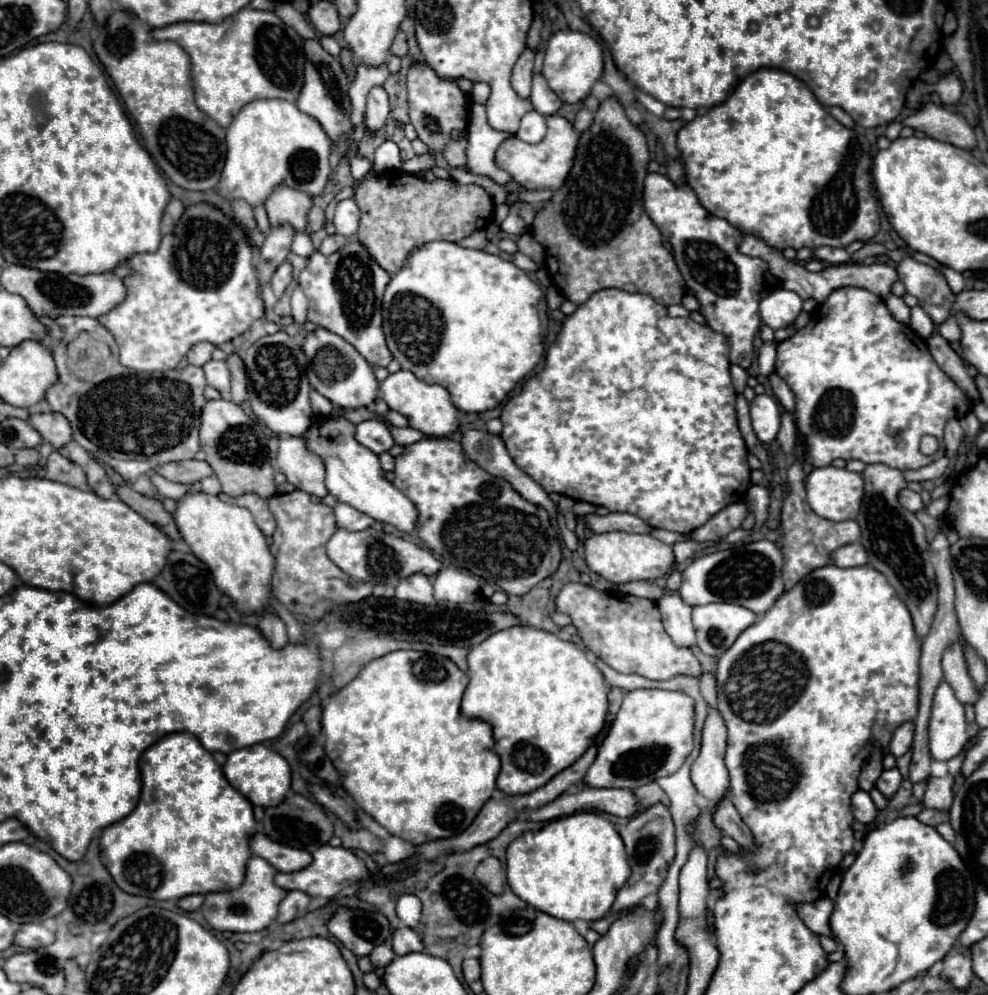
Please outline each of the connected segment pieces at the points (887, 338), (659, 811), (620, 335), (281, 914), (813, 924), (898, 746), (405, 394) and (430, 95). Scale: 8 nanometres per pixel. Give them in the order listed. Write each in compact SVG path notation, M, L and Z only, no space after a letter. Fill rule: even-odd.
M838 288L838 290L834 290L828 296L828 300L814 310L812 320L802 330L798 330L788 340L780 342L778 344L778 358L776 358L776 374L786 380L786 384L790 386L790 390L796 396L796 428L798 428L798 434L804 436L802 440L804 440L804 446L806 446L806 462L816 466L816 468L818 466L830 466L830 462L836 460L836 458L844 458L844 460L856 458L856 460L862 460L866 464L886 464L886 466L898 468L898 470L922 468L922 466L934 462L936 458L944 456L944 434L942 434L942 430L944 430L946 420L952 418L952 416L962 418L972 408L970 400L962 394L962 390L938 368L938 364L934 362L934 358L930 356L930 352L926 348L926 340L922 340L910 326L904 326L904 324L896 322L892 318L892 314L888 312L884 300L880 296L864 290L864 288ZM924 434L932 434L940 442L938 452L932 454L932 456L924 456L920 452L920 438Z
M660 802L652 804L650 808L646 808L638 816L632 816L628 820L628 824L620 830L620 836L622 836L624 846L626 846L626 854L628 854L628 862L630 862L630 868L632 868L632 876L618 890L616 902L612 906L614 912L632 908L632 906L640 904L646 896L656 894L658 888L662 886L662 882L666 878L666 870L672 864L674 854L676 854L674 824L670 820L670 810L668 810L668 806L664 806Z
M598 290L586 304L580 304L574 314L570 314L556 342L546 352L544 368L534 374L520 394L512 396L500 414L500 422L504 424L502 440L508 448L512 460L532 476L548 494L564 494L574 500L584 500L594 506L604 506L610 512L628 512L642 520L646 520L652 528L664 528L678 534L688 534L694 528L702 526L716 512L726 508L732 502L744 500L750 482L750 466L746 462L748 450L744 438L738 430L736 422L736 390L730 378L730 346L726 344L726 336L714 332L708 324L698 324L692 318L670 318L666 308L654 302L646 294L630 294L624 290Z
M298 890L288 892L288 896L280 902L280 908L278 908L278 920L280 920L282 924L292 922L294 918L302 916L302 914L308 910L310 902L312 902L312 898L306 896L304 892L298 892Z
M820 898L816 902L800 902L796 904L796 912L802 918L802 922L814 932L814 934L826 934L830 936L830 914L834 910L834 902L830 898Z
M904 722L902 726L896 728L892 742L890 742L890 752L900 758L904 756L910 748L912 748L912 740L914 740L914 722Z
M398 370L396 374L390 374L382 384L380 384L380 392L384 402L404 414L410 422L412 428L420 430L426 436L434 436L434 438L444 438L452 432L458 430L460 422L458 422L458 408L452 404L450 394L446 388L438 386L438 384L426 384L422 380L418 380L412 372L406 370Z
M414 64L408 72L408 104L410 104L410 122L418 132L418 138L432 150L444 156L450 168L464 168L466 170L466 108L468 98L452 80L442 80L436 76L432 68L426 64ZM452 130L458 130L460 136L454 138Z

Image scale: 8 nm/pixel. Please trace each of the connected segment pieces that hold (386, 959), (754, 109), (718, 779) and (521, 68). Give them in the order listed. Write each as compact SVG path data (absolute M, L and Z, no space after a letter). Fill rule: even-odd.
M390 940L384 942L382 946L374 948L372 954L370 954L370 960L372 960L372 964L374 964L376 968L386 968L386 964L390 964L394 958L396 958L396 954L394 954L394 950L392 950Z
M762 68L756 70L752 74L748 74L738 86L736 90L730 94L730 98L714 108L710 108L706 114L696 116L692 122L688 122L686 126L680 128L678 132L678 148L682 154L682 162L686 166L686 182L690 184L690 188L694 188L700 204L714 216L728 220L732 226L736 226L742 232L754 234L758 238L764 238L770 246L774 248L818 248L818 246L834 246L834 248L846 248L850 242L854 240L862 240L868 242L870 238L874 238L874 234L880 228L880 216L878 216L878 206L876 200L872 196L870 190L870 166L872 166L872 158L870 158L870 144L864 136L856 134L854 130L844 128L838 120L834 120L830 116L830 112L816 100L816 96L810 92L810 88L806 88L806 84L802 80L798 80L796 76L782 72L782 70L774 70L774 68Z
M710 710L704 724L700 756L692 764L692 782L696 790L706 798L710 808L714 808L714 804L718 804L718 800L730 792L730 774L726 772L724 752L726 726L720 712Z
M524 50L512 70L512 88L520 98L530 98L532 92L532 68L534 68L534 52Z

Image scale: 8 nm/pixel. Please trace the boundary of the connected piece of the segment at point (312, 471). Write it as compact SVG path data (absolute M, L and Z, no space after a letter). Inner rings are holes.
M282 438L276 458L276 466L286 474L288 482L312 496L324 498L328 494L324 486L324 462L320 456L306 448L302 438Z

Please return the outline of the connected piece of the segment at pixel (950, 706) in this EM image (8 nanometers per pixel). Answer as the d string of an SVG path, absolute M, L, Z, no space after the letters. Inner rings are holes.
M942 682L934 694L928 738L934 760L954 758L968 742L964 706L958 702L948 682Z

